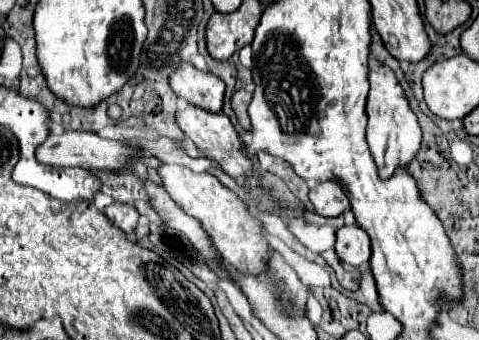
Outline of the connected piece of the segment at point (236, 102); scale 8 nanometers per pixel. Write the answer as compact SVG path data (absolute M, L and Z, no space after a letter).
M238 90L232 96L232 108L234 108L234 112L238 116L238 122L244 130L250 130L250 118L248 118L248 112L246 112L250 102L252 102L252 92L248 92L248 90Z

